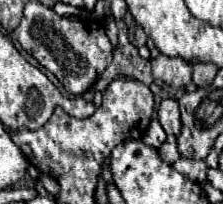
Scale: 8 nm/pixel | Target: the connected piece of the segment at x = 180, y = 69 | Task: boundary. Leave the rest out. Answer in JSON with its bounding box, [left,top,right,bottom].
[152,55,192,89]

